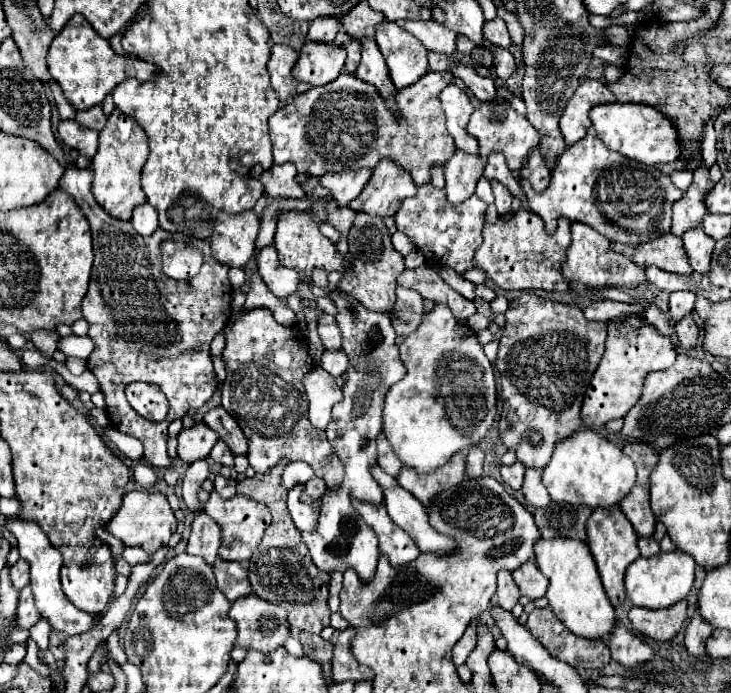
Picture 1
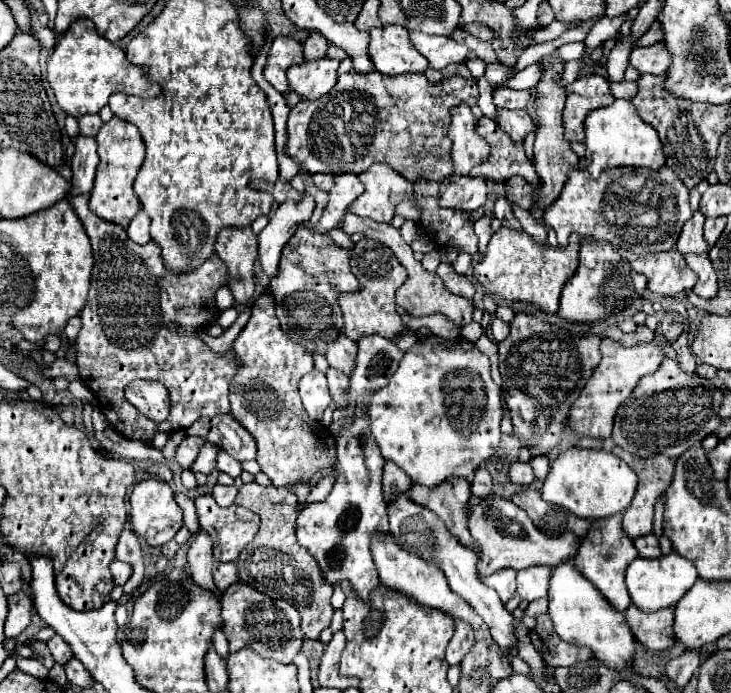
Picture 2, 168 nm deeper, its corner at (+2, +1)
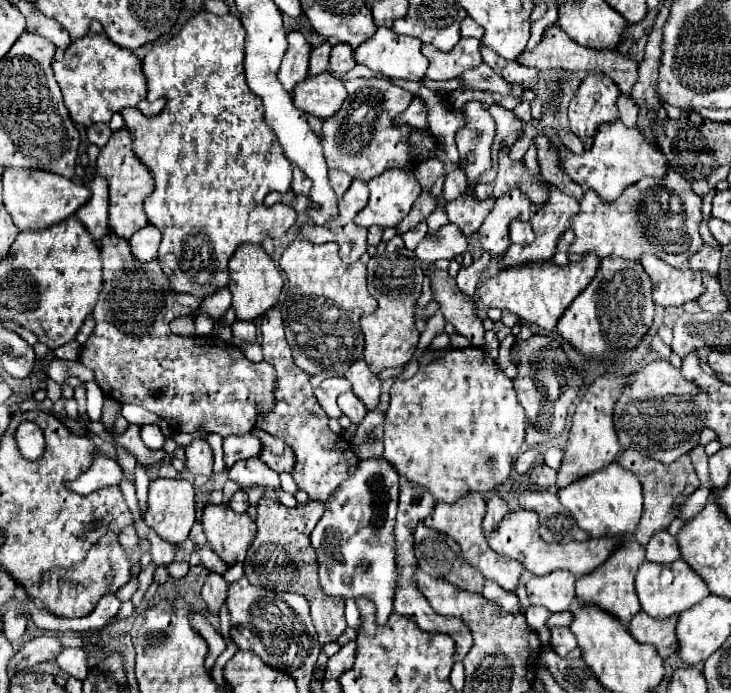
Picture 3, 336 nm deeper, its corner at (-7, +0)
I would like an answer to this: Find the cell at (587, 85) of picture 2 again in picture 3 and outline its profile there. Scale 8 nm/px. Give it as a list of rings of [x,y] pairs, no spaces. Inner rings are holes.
[[[590,73],[580,83],[568,107],[568,119],[570,131],[584,143],[584,149],[592,147],[598,125],[618,119],[618,95],[618,87],[604,73]]]

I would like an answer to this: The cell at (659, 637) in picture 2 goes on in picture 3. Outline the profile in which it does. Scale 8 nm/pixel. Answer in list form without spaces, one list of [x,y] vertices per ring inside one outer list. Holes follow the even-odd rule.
[[[640,611],[638,615],[634,615],[634,619],[628,625],[630,635],[640,641],[640,643],[650,643],[658,649],[660,657],[668,657],[678,649],[676,643],[676,619],[678,617],[668,617],[666,621],[658,621],[648,617],[644,611]]]

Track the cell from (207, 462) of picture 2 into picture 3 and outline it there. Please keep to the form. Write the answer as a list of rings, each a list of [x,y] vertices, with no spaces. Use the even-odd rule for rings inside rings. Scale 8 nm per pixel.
[[[244,433],[244,435],[234,435],[224,439],[224,463],[226,467],[232,467],[240,459],[250,459],[250,457],[260,457],[262,451],[262,441],[254,433]]]

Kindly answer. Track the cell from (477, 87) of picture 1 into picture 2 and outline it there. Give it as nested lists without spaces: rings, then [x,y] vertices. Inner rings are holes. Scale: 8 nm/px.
[[[497,108],[497,126],[505,130],[513,140],[523,140],[531,130],[535,130],[533,118],[527,114],[527,110],[507,110]]]

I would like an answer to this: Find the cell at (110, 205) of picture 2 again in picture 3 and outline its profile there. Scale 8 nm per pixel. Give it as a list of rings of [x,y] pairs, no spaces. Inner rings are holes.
[[[120,129],[112,133],[110,141],[100,149],[98,161],[96,161],[96,171],[106,177],[110,185],[110,229],[118,237],[130,239],[138,229],[148,225],[148,217],[144,213],[144,199],[154,191],[154,181],[150,171],[140,163],[140,159],[132,151],[132,139],[126,129]]]

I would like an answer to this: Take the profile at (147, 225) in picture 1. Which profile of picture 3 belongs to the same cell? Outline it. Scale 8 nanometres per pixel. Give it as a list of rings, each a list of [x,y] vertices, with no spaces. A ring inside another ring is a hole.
[[[146,225],[144,229],[136,231],[130,237],[130,251],[134,257],[142,263],[148,263],[158,257],[158,247],[160,247],[160,231],[154,225]]]

